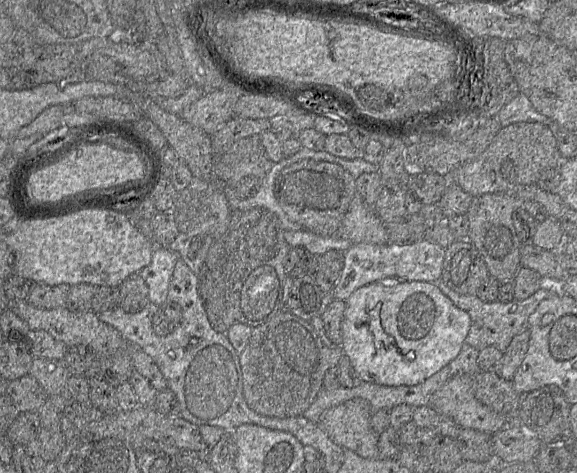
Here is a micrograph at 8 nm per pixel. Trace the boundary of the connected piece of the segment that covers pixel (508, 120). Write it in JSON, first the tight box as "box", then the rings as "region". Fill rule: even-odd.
{"box":[494,93,559,130],"region":[[[522,93],[500,108],[494,117],[502,127],[519,122],[537,122],[547,125],[552,130],[559,127],[554,121],[538,112]]]}

